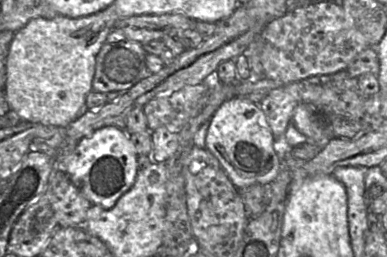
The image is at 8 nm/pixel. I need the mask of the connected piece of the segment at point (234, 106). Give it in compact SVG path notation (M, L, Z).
M232 97L225 101L212 116L206 135L206 148L218 159L237 188L269 185L277 177L281 162L274 143L263 111L246 97Z

